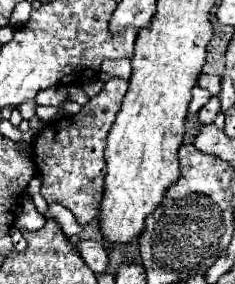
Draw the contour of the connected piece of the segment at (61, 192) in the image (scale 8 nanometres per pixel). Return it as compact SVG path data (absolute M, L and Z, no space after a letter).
M112 76L102 92L90 98L74 116L62 116L44 124L32 142L36 172L42 178L40 194L48 204L66 206L80 226L86 226L96 216L100 194L104 192L104 148L106 136L122 106L128 90L128 80Z

